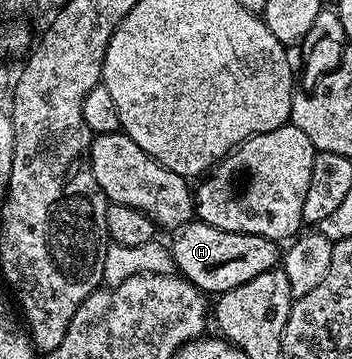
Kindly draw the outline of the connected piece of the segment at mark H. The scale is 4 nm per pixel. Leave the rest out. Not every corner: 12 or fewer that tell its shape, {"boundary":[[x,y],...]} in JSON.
{"boundary":[[193,220],[172,265],[208,296],[277,269],[277,243]]}

